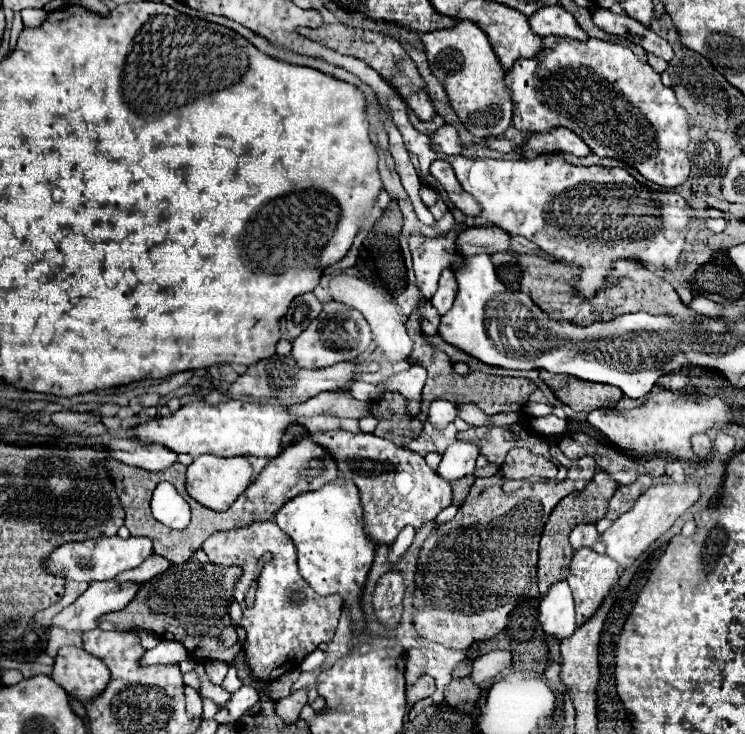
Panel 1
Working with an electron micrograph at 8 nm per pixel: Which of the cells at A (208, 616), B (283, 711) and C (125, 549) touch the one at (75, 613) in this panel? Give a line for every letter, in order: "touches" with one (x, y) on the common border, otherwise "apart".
A: touches (129, 602)
B: apart
C: touches (101, 580)

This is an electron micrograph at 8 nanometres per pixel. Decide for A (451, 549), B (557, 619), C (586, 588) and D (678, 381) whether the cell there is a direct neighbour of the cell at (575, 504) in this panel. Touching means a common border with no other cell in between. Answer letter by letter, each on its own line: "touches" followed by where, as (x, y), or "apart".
A: touches (545, 524)
B: touches (552, 583)
C: touches (569, 564)
D: apart

